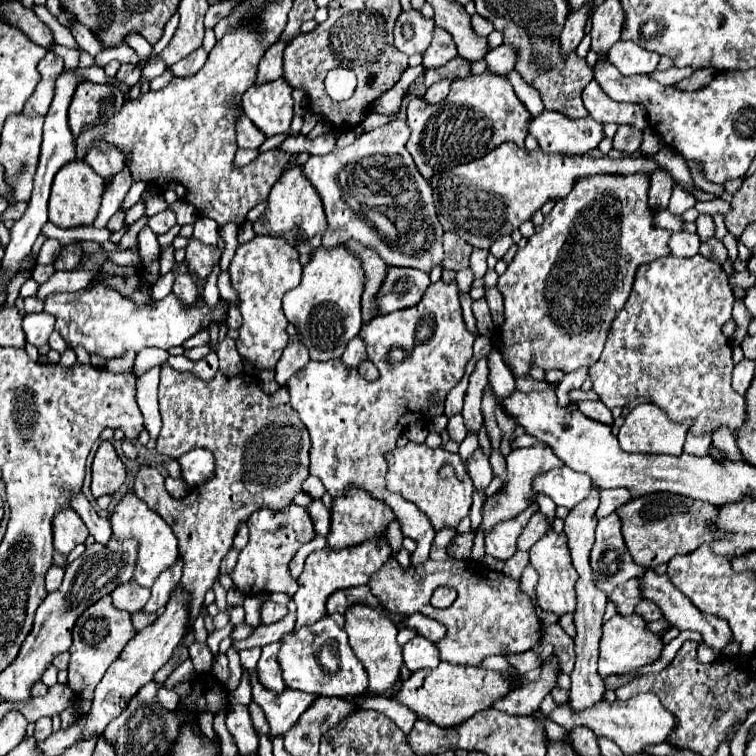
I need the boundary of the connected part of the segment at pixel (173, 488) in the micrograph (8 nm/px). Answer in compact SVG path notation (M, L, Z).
M167 476L164 481L167 492L176 499L185 497L190 491L190 487L181 479L173 479Z

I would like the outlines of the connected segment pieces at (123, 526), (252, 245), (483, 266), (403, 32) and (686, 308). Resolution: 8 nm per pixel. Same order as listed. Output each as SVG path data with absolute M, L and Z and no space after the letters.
M133 493L125 495L123 501L115 507L113 515L111 515L111 525L113 525L113 537L115 539L137 539L139 541L139 559L137 559L137 567L135 567L135 583L143 585L143 587L151 587L155 583L155 579L169 569L169 563L175 563L179 557L177 551L177 537L173 533L173 529L169 529L169 525L151 509L147 509L147 505L143 501L139 501Z
M253 237L237 247L229 267L231 283L241 297L243 325L239 327L237 351L243 359L251 361L257 369L275 369L287 345L287 317L281 299L287 291L295 289L301 281L301 263L297 251L279 237Z
M473 249L471 253L471 269L477 279L487 273L487 255L489 255L487 249Z
M401 11L395 25L395 47L407 55L425 53L433 39L433 19L423 17L421 11Z
M669 255L641 265L641 269L637 269L635 273L633 289L625 307L613 319L599 361L589 367L589 377L595 383L595 393L605 403L605 407L625 407L637 397L651 397L669 415L669 419L695 419L695 425L689 429L695 435L711 435L721 425L737 431L745 419L745 397L735 393L731 387L731 345L721 333L723 323L731 319L733 303L735 297L725 271L719 263L709 261L701 255L695 255L691 259L677 259Z

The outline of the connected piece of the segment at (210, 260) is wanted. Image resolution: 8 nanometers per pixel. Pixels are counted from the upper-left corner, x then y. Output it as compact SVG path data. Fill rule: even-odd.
M189 239L189 245L185 249L185 263L187 263L187 273L195 275L199 279L205 279L213 265L221 259L221 251L217 247L207 247L199 243L197 239Z

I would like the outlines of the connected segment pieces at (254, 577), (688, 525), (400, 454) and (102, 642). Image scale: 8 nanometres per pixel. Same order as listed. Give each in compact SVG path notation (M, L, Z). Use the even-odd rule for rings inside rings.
M293 503L287 505L287 509L279 511L259 509L257 513L253 513L253 517L249 517L247 525L249 525L249 543L241 549L237 565L231 573L233 587L247 597L274 592L295 595L299 586L297 580L290 574L289 561L303 543L315 537L315 529L307 509Z
M653 493L631 499L629 503L617 507L617 513L623 523L625 545L633 561L641 567L657 567L661 563L669 563L675 555L687 555L697 547L711 543L711 521L717 519L717 507L713 509L713 505L705 501L687 499L673 493Z
M407 443L405 447L397 447L387 453L385 461L389 465L385 477L387 489L415 503L427 515L435 531L439 531L441 527L455 527L463 517L469 515L473 483L459 455L453 455L443 447L429 449L427 445Z
M109 595L101 597L89 609L85 609L85 613L81 613L77 625L73 627L73 645L69 647L71 659L69 659L69 681L67 681L67 685L73 689L73 693L79 699L93 701L93 691L97 683L103 679L107 667L121 655L121 649L131 641L133 633L137 631L131 623L131 613L115 609Z

